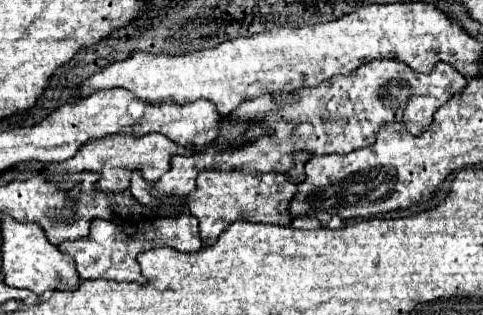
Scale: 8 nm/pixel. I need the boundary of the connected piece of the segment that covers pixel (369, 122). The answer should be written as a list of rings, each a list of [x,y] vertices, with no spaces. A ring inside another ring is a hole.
[[[371,61],[361,65],[349,75],[335,75],[329,81],[323,81],[319,87],[313,89],[297,89],[297,95],[301,99],[287,103],[285,107],[277,107],[271,95],[263,95],[253,101],[245,101],[241,105],[241,115],[245,119],[263,115],[263,121],[253,121],[239,125],[235,123],[225,123],[221,127],[221,135],[217,137],[219,141],[225,139],[235,139],[241,135],[245,127],[251,125],[263,125],[263,127],[273,127],[273,135],[261,137],[255,143],[249,143],[247,147],[239,147],[237,151],[205,151],[201,155],[191,155],[191,157],[173,157],[171,159],[171,169],[153,185],[149,185],[139,171],[133,173],[131,179],[131,193],[133,197],[147,205],[149,209],[157,209],[159,215],[173,217],[173,211],[169,207],[149,195],[151,189],[161,191],[163,197],[179,195],[187,199],[187,195],[195,189],[195,179],[199,171],[203,169],[215,169],[215,171],[241,171],[241,173],[269,173],[269,171],[287,171],[293,167],[291,155],[293,151],[309,151],[311,155],[331,155],[331,153],[349,153],[353,149],[369,147],[375,141],[377,127],[385,127],[385,123],[405,123],[407,131],[411,135],[421,135],[425,127],[433,121],[435,111],[445,105],[453,93],[459,93],[465,89],[467,79],[455,71],[449,63],[437,63],[431,75],[419,75],[411,67],[407,67],[401,61]]]

